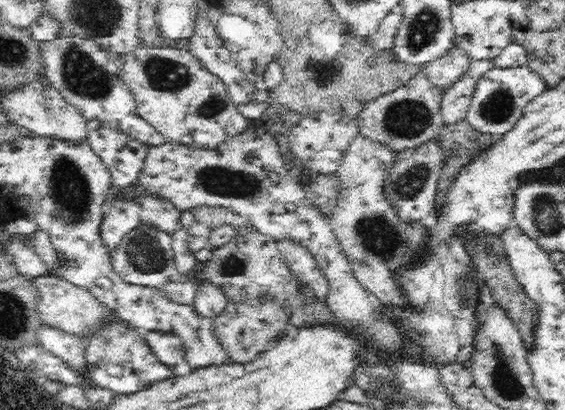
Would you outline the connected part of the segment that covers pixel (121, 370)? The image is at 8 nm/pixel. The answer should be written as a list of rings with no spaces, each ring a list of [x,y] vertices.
[[[104,315],[94,321],[80,337],[84,340],[87,352],[85,364],[89,377],[96,387],[104,387],[114,393],[130,394],[136,390],[144,390],[152,382],[164,380],[172,376],[172,368],[164,364],[152,352],[144,331],[130,325],[116,316]]]

